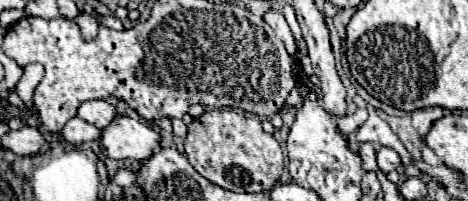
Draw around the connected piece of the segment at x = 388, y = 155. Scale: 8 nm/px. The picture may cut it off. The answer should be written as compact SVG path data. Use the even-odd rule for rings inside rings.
M379 148L377 150L377 164L379 164L381 172L385 172L385 174L401 168L401 160L399 160L397 152L391 150L391 148Z

